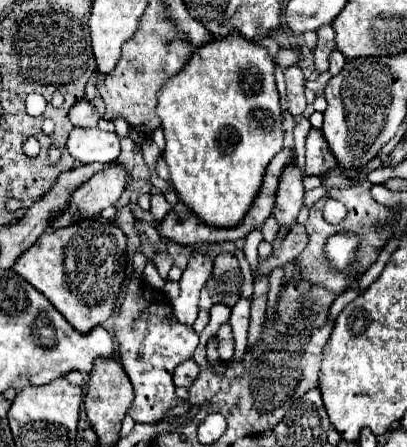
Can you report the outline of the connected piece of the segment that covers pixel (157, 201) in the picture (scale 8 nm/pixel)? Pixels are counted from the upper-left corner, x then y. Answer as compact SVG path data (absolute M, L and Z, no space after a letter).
M161 194L151 196L151 214L153 214L153 218L155 218L157 222L161 222L161 220L167 216L169 210L171 210L171 204L169 204Z

